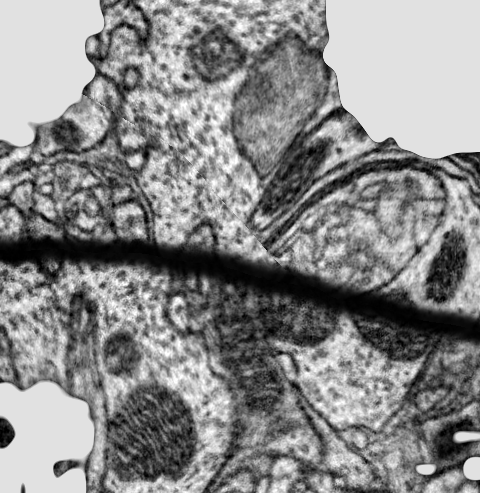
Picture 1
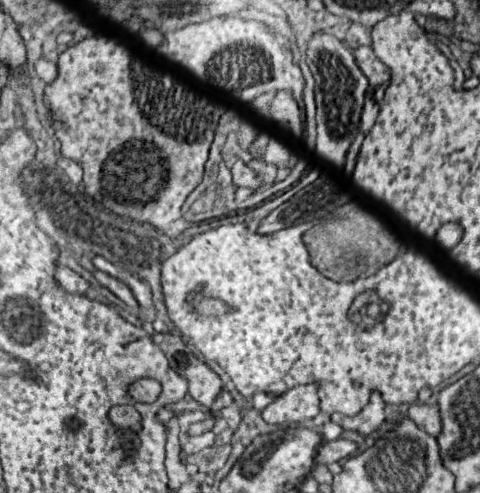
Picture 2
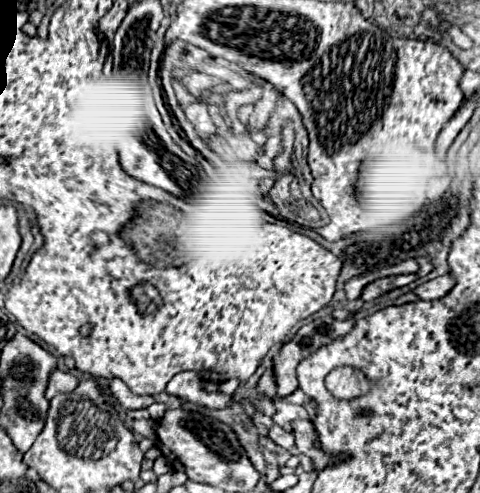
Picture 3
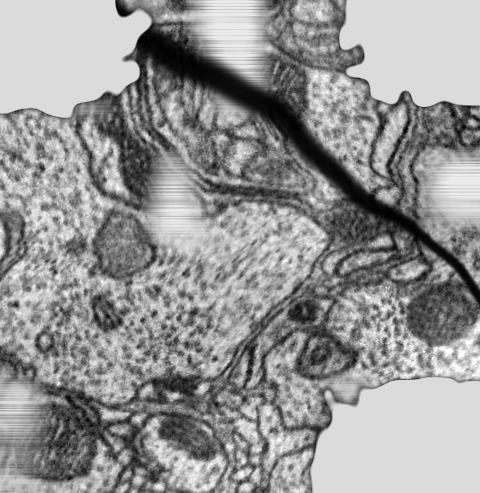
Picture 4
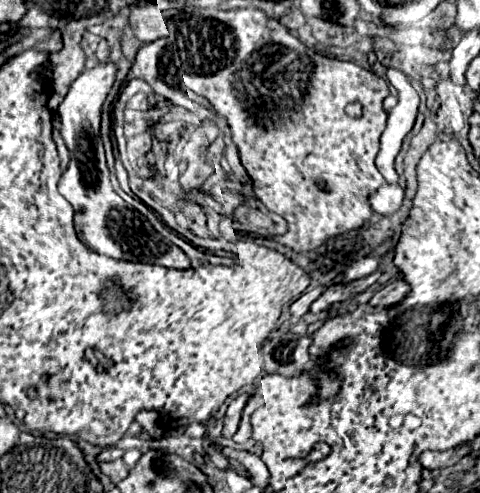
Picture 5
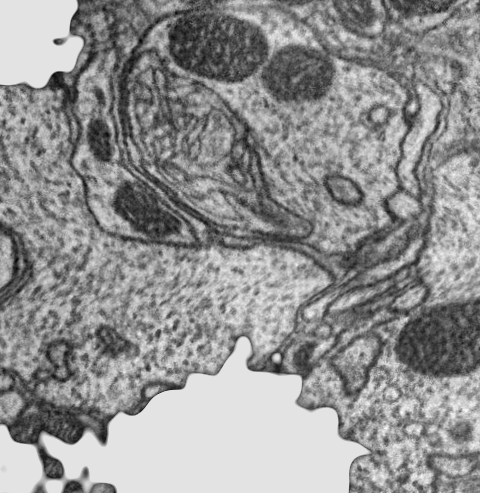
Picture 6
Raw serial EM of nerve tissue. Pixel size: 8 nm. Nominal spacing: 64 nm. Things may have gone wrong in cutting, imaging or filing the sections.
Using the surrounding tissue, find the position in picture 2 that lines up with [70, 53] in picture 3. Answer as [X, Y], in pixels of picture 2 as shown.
[422, 104]

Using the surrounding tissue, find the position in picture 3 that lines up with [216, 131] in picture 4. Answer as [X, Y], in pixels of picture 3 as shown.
[254, 163]

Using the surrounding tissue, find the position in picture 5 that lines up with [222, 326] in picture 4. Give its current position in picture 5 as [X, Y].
[213, 372]

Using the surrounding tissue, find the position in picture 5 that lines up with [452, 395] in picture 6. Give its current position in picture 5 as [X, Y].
[433, 390]

